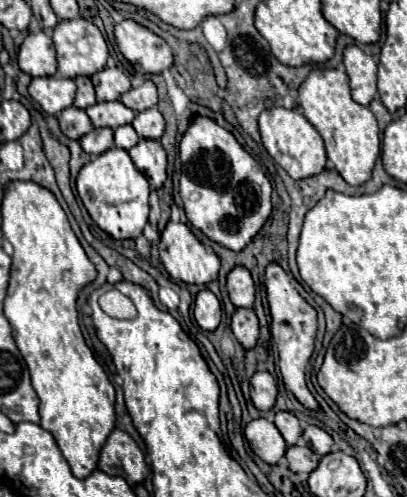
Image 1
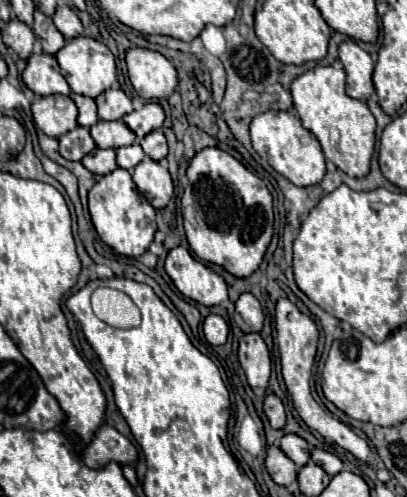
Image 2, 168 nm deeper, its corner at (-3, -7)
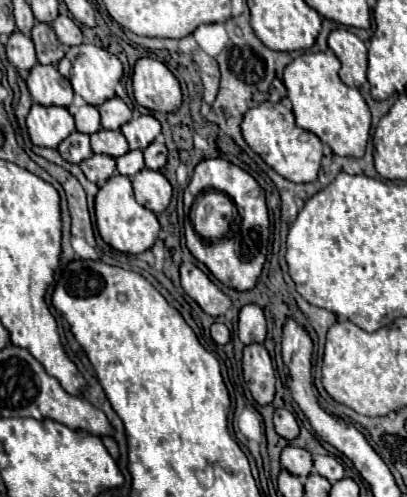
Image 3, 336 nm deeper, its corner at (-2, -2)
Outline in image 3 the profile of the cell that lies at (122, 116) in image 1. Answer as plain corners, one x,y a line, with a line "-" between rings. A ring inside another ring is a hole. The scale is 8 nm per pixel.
100,129
94,135
90,135
90,139
92,139
92,151
94,153
118,157
130,149
126,143
126,137
120,131
112,131
112,129

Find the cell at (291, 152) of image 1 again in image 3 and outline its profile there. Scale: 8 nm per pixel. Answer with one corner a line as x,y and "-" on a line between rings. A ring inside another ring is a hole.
260,103
246,111
242,121
242,135
252,151
256,151
276,173
294,183
310,183
316,181
318,169
322,163
322,141
296,125
294,113
286,109
282,103

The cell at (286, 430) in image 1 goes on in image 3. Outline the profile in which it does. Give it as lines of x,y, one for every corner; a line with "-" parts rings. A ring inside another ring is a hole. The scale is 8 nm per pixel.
288,443
282,449
280,463
284,469
288,469
292,475
298,475
298,477
306,477
312,471
312,455
306,449
296,447
292,443

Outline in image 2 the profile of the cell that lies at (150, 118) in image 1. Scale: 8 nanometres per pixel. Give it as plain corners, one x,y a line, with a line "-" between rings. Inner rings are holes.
155,130
155,132
149,132
141,142
141,148
145,150
145,154
151,158
151,160
163,160
167,156
167,140
163,136
163,130

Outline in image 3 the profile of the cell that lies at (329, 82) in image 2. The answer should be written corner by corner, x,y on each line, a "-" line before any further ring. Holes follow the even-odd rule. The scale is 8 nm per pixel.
304,53
284,69
284,85
292,101
298,127
312,131
326,143
334,155
362,157
370,139
372,115
358,89
346,87
340,77
340,61
334,53

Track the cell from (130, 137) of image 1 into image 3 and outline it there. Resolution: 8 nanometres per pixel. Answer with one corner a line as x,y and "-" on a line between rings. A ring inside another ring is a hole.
140,149
128,151
126,155
122,155
122,157
118,157
118,159
116,159
116,165
118,165
118,171
120,171
122,175
128,175
128,177
136,175
136,173
144,167
142,151
140,151

